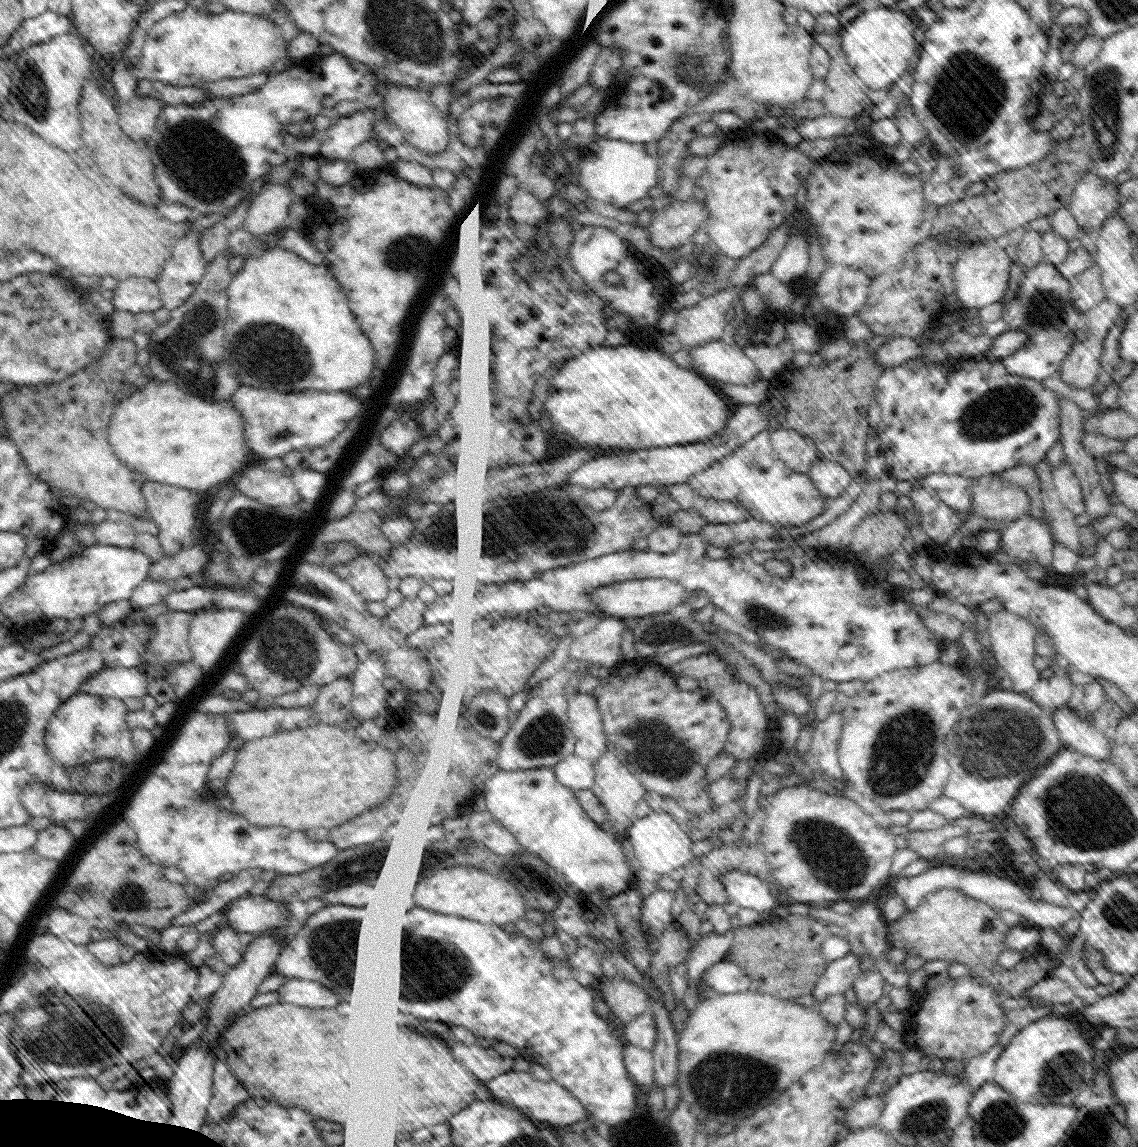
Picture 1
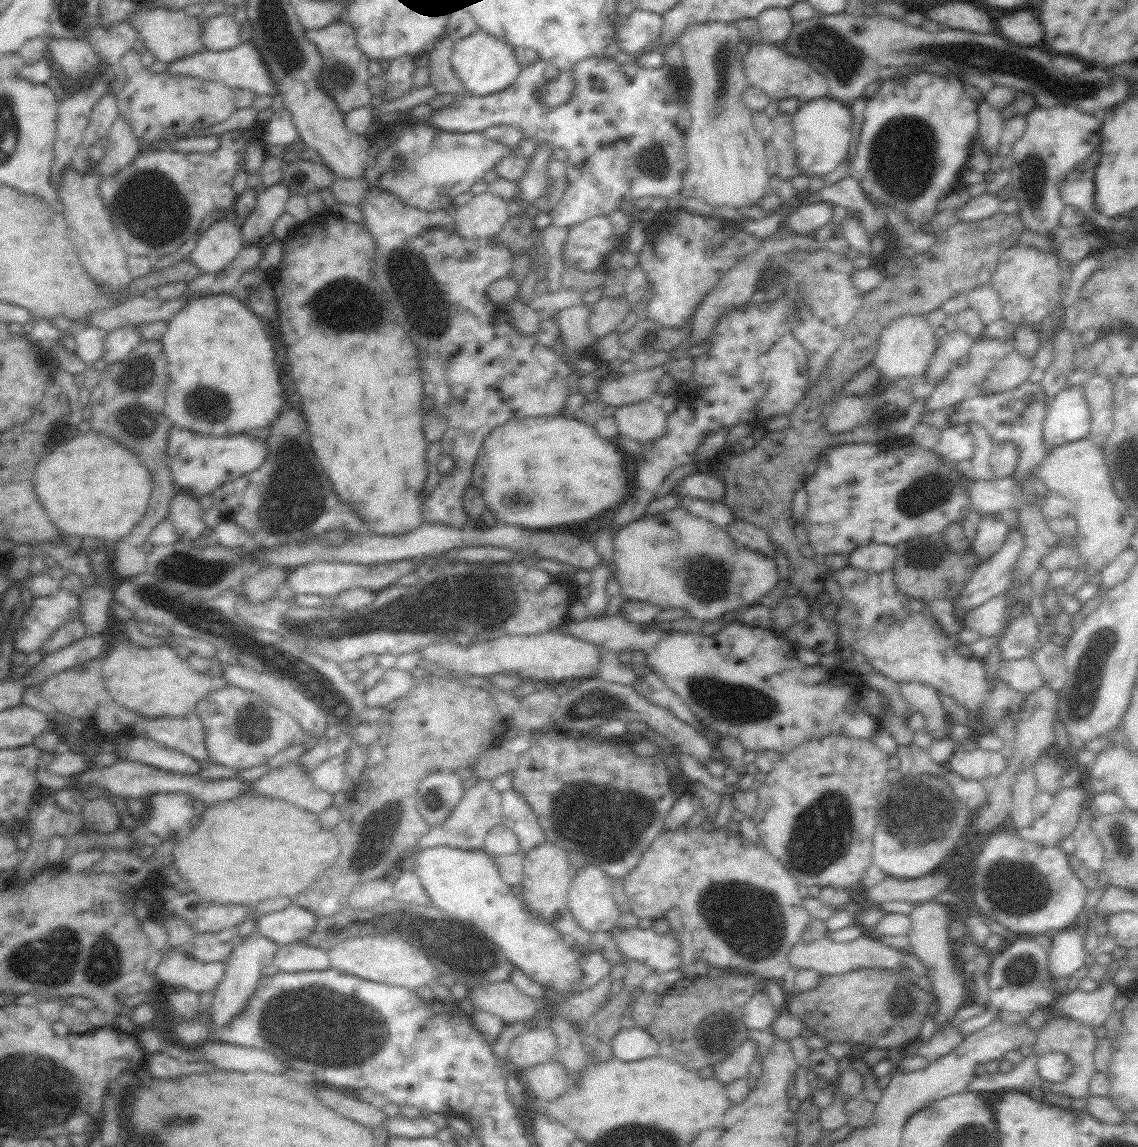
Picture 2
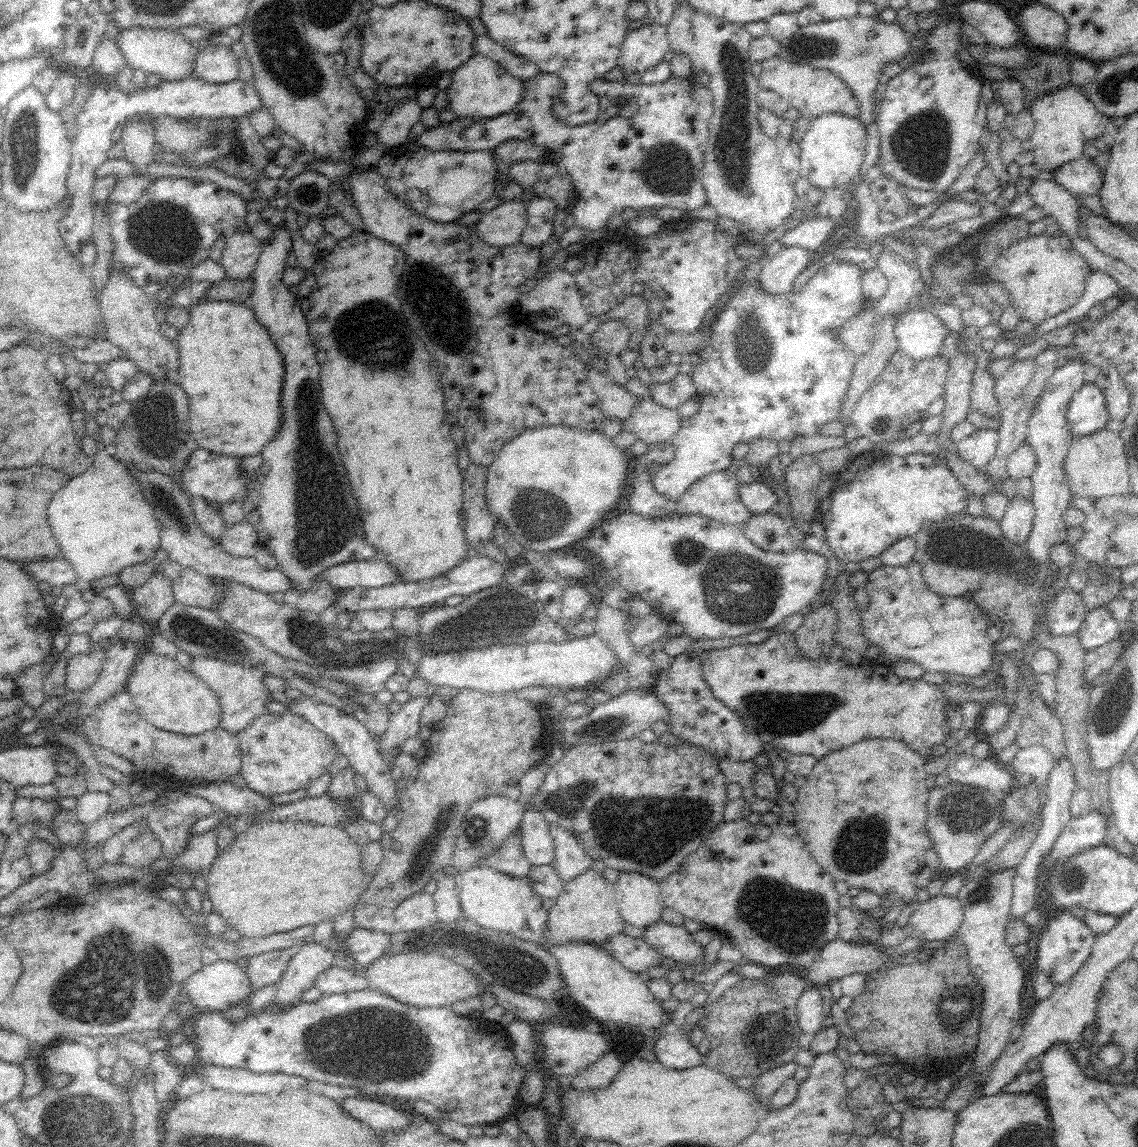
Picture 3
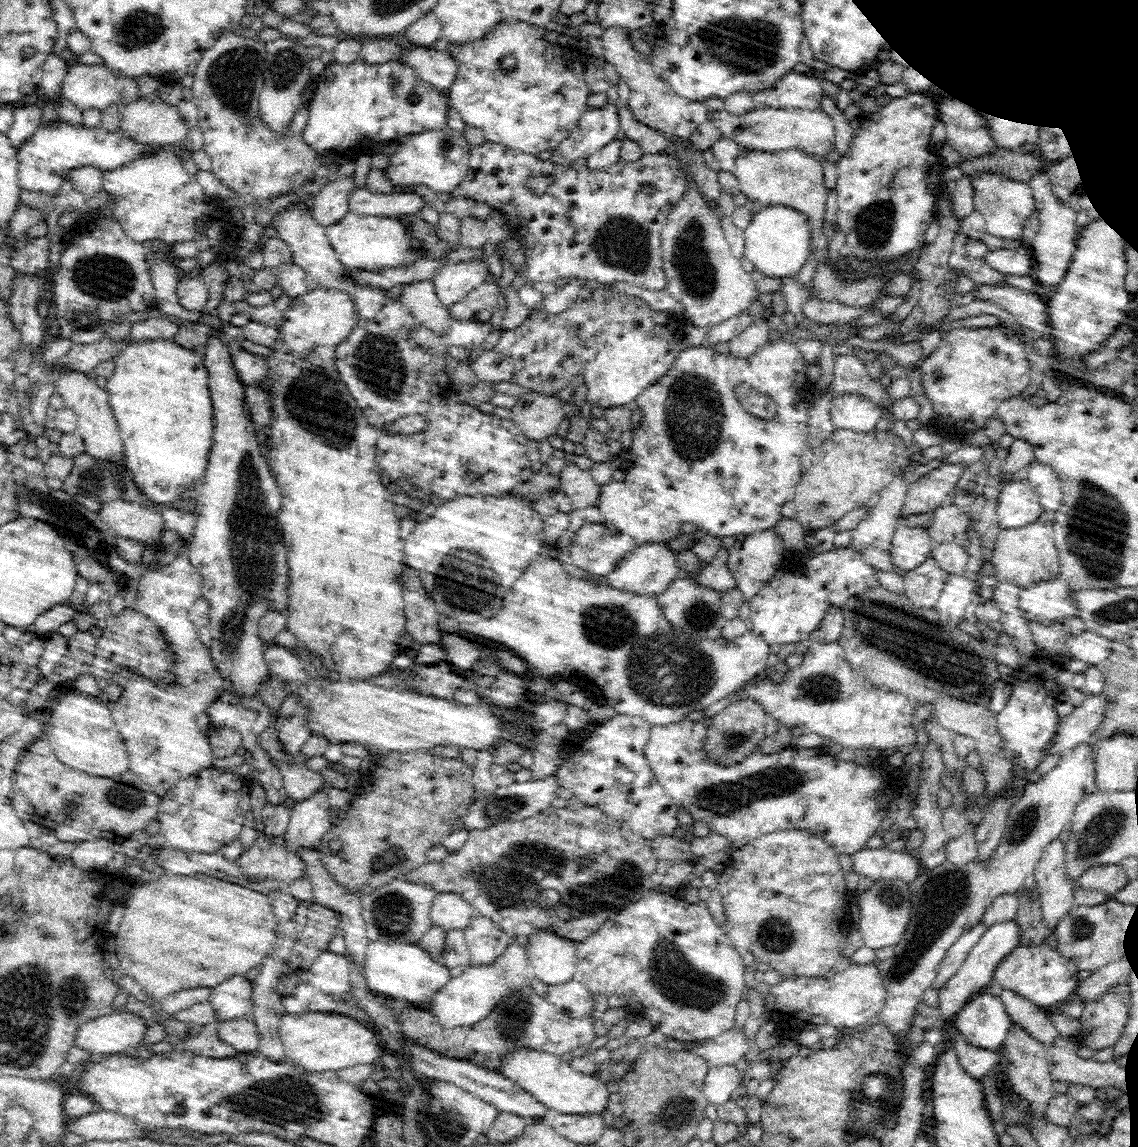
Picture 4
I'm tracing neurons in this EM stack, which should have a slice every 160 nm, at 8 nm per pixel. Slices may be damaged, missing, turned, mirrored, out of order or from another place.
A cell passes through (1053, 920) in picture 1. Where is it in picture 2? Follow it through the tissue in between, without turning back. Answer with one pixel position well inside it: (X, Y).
(825, 957)

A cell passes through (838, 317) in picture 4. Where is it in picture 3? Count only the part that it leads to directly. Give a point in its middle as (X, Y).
(955, 211)

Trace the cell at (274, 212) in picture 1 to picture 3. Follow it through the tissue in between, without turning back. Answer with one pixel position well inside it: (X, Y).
(242, 251)

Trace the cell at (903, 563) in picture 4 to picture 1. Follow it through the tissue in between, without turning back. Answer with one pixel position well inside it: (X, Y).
(1042, 307)

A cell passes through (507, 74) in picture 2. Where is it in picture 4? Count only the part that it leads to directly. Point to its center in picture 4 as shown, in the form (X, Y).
(439, 160)

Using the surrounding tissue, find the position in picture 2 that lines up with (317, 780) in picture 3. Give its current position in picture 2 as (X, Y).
(274, 756)

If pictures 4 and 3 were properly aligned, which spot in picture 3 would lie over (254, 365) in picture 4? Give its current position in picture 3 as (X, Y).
(308, 308)

